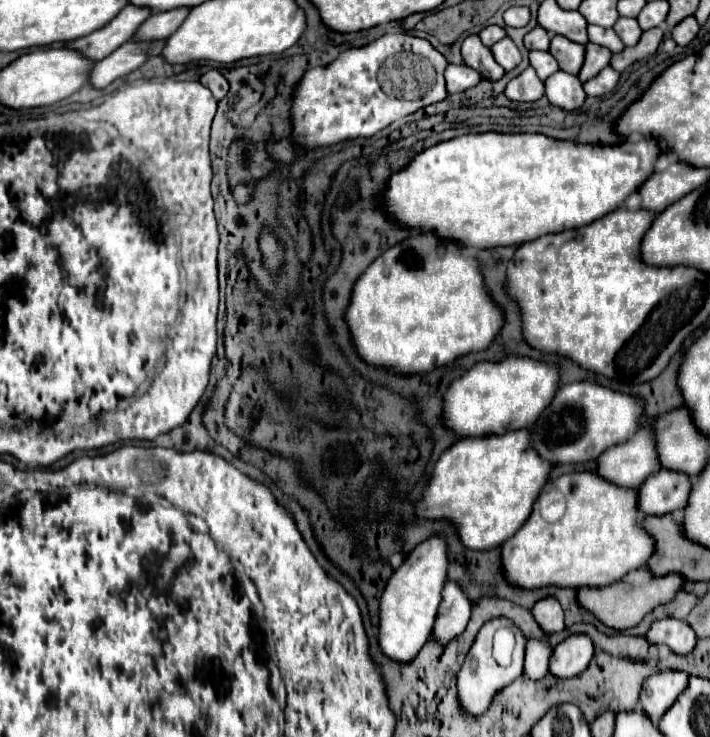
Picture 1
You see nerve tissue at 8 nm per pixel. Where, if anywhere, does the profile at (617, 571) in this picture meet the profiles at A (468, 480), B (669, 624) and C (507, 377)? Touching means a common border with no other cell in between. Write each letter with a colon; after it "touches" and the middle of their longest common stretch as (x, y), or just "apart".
A: touches (527, 518)
B: apart
C: apart

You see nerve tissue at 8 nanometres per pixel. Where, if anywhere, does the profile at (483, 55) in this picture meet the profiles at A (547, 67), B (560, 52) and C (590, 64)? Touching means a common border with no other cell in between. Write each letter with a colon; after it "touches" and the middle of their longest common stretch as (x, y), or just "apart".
A: apart
B: apart
C: apart

